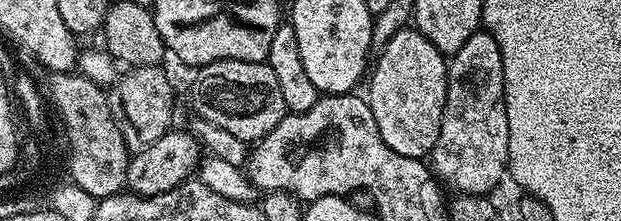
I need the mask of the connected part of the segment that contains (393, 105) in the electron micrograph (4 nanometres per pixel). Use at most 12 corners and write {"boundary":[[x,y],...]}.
{"boundary":[[413,26],[368,76],[380,138],[422,160],[440,138],[447,57]]}

